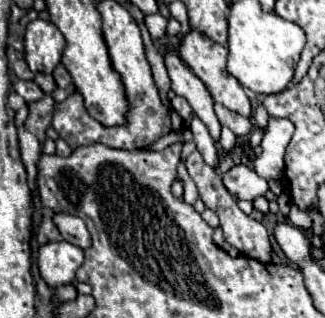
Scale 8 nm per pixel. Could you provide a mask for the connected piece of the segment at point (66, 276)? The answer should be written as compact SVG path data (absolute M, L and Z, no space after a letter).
M66 240L48 242L40 246L38 254L40 274L54 288L70 284L82 262L84 262L84 250L80 246L68 244Z

